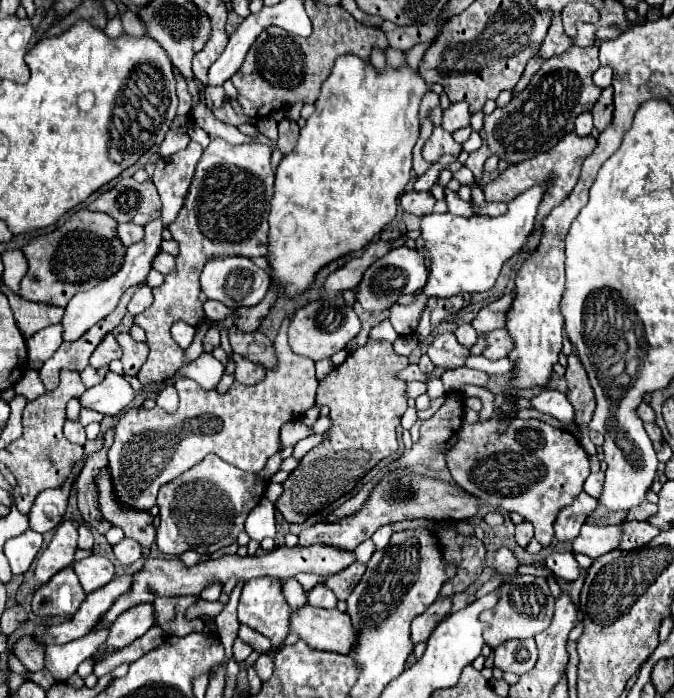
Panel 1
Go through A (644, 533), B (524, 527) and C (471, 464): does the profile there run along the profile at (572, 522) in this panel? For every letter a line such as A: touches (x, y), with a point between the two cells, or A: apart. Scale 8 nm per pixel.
A: apart
B: apart
C: touches (560, 509)

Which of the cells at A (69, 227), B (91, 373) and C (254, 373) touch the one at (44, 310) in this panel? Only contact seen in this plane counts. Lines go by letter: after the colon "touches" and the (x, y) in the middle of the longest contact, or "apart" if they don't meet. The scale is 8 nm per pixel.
A: touches (40, 301)
B: apart
C: apart

